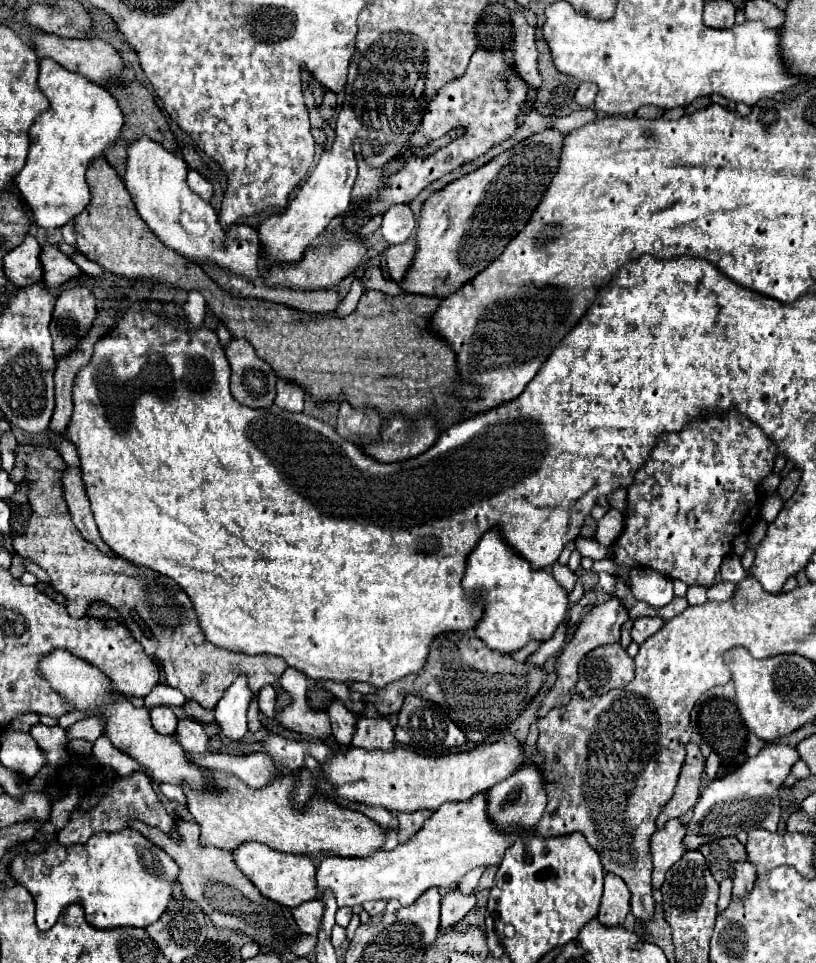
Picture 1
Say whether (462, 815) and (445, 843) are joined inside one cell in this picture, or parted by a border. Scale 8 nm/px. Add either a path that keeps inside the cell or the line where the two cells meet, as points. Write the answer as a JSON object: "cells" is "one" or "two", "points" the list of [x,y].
{"cells":"one","points":[[458,835]]}

